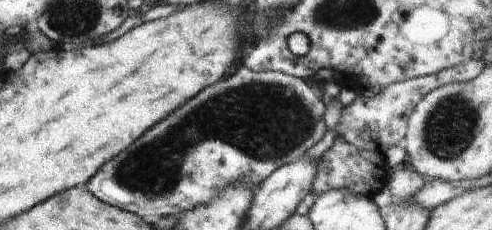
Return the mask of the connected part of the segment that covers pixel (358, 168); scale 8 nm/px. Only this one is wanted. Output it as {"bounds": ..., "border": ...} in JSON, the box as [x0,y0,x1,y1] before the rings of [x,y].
{"bounds":[312,135,389,199],"border":[[[338,135],[332,147],[317,160],[317,174],[312,193],[318,196],[331,189],[347,189],[349,192],[372,199],[374,194],[388,184],[389,169],[383,152],[356,149]]]}

